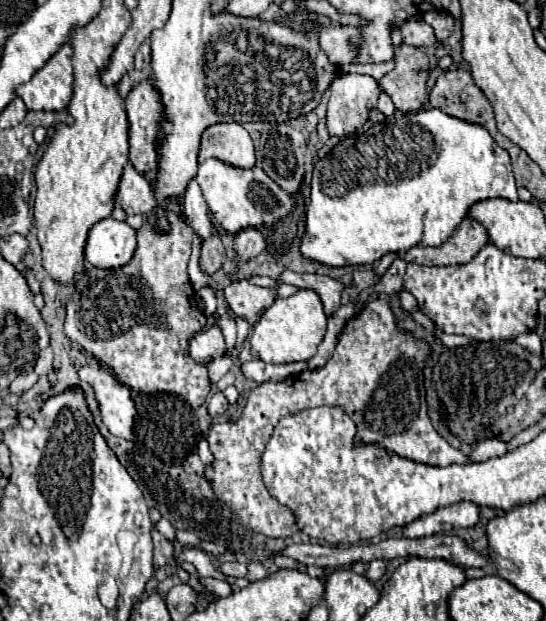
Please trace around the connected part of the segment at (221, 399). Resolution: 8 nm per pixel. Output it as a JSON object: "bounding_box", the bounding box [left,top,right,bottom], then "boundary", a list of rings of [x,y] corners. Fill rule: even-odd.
{"bounding_box":[209,392,229,418],"boundary":[[[217,392],[211,400],[209,400],[209,416],[211,418],[217,418],[219,414],[223,414],[227,408],[229,408],[229,402],[225,402],[225,396],[221,392]]]}

